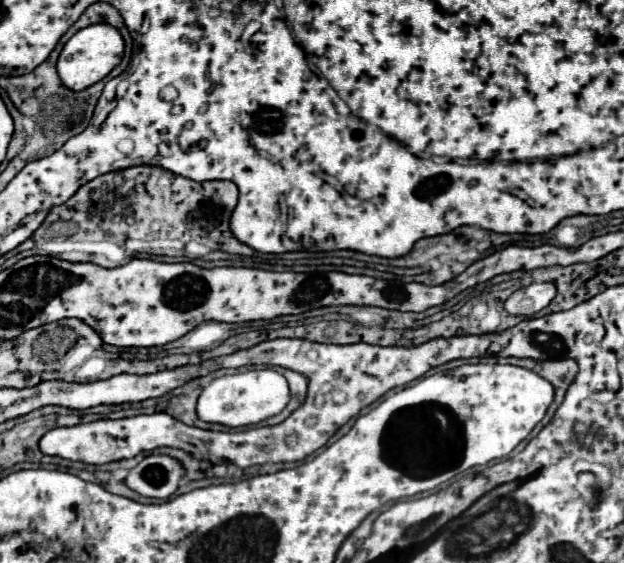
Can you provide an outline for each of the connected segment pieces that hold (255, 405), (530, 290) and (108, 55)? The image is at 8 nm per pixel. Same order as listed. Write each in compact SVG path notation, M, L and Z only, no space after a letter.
M260 368L260 370L248 370L232 376L214 378L202 390L198 398L196 414L204 422L216 422L230 428L238 428L238 426L250 426L250 424L262 422L282 412L288 400L290 400L290 390L288 390L286 378L272 368Z
M534 282L530 286L524 286L520 290L516 290L504 304L504 308L510 314L516 316L534 316L536 312L540 312L542 308L546 308L546 304L550 304L550 300L556 296L556 288L550 282Z
M90 24L82 30L78 30L62 48L60 56L56 62L56 69L60 74L60 80L66 88L70 90L84 90L96 82L100 82L102 78L106 78L122 60L122 52L124 52L124 40L120 36L120 32L106 24Z

